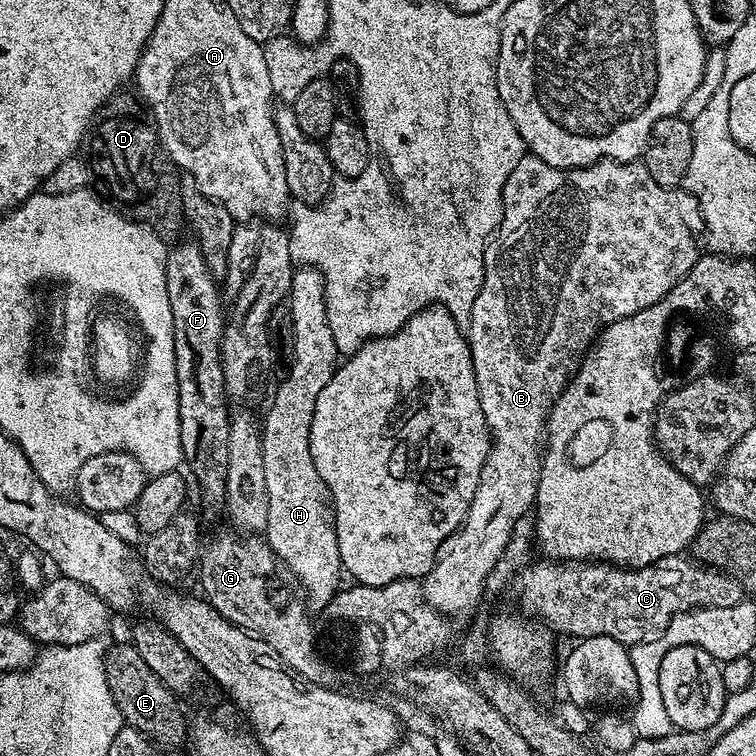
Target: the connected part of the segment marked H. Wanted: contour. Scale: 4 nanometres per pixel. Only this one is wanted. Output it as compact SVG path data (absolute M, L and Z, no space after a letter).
M297 267L292 273L292 290L288 293L286 303L292 311L294 326L292 368L283 377L284 381L264 416L264 422L262 420L262 457L269 498L266 539L276 559L302 589L307 603L313 609L324 610L341 591L342 567L332 493L328 491L326 482L322 482L322 474L318 474L318 466L314 466L314 458L310 454L310 426L314 418L314 406L318 402L318 394L322 394L326 382L330 382L338 367L338 353L328 321L322 273L317 268Z

